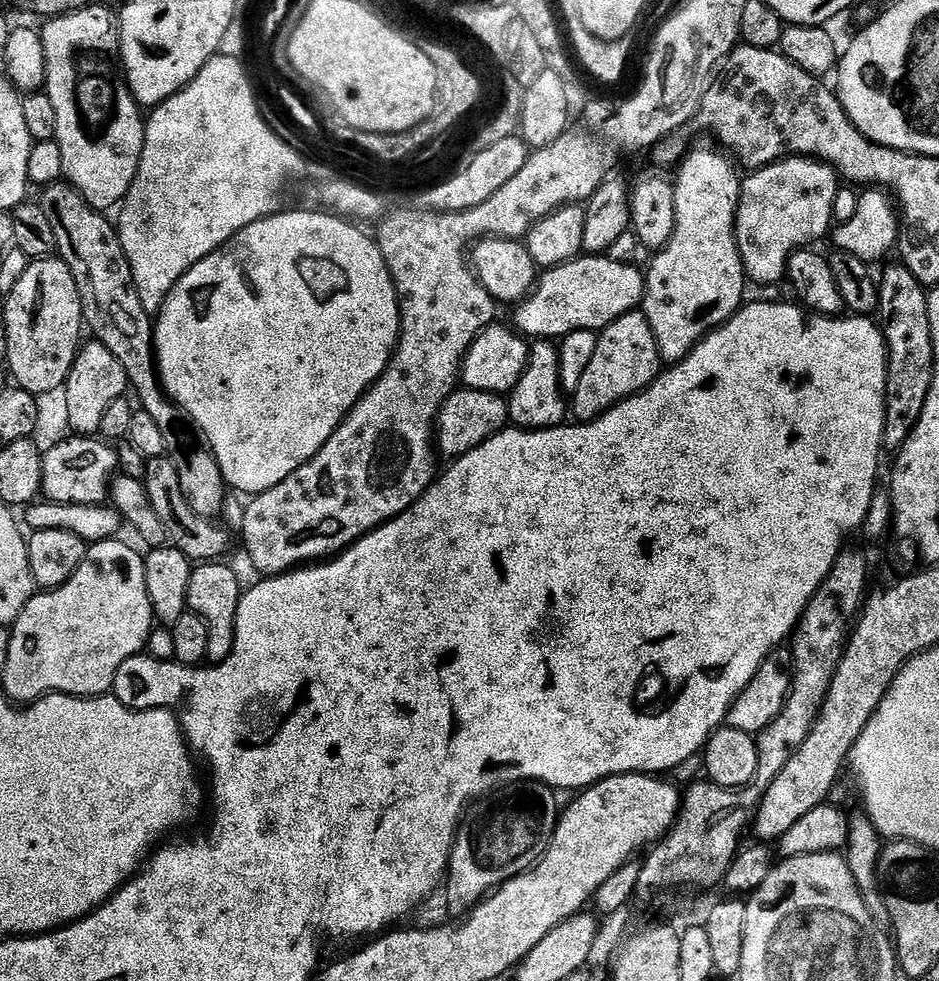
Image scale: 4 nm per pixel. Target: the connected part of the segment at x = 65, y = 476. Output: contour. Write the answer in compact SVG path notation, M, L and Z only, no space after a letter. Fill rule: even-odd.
M75 434L69 437L44 452L43 495L54 504L103 505L118 472L117 449L100 438Z

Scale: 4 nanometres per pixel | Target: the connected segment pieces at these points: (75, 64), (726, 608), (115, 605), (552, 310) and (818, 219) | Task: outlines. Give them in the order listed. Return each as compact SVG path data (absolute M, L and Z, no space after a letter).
M105 6L103 8L79 8L76 12L68 12L65 16L54 16L47 21L48 24L45 26L44 30L39 33L40 40L42 44L42 50L44 51L44 62L45 62L45 78L46 78L46 95L50 98L50 106L54 106L54 122L56 123L56 145L58 150L62 150L62 166L64 167L63 179L67 183L71 184L76 191L82 194L82 198L86 203L90 205L91 208L95 208L97 212L107 213L108 208L112 208L124 195L131 193L133 191L134 185L138 179L138 173L140 171L140 159L142 158L142 150L144 149L144 126L146 123L145 117L142 115L140 117L140 112L142 112L141 105L137 104L134 97L132 97L132 91L128 89L128 81L124 79L124 73L122 71L122 65L120 63L120 21L118 19L117 13L115 11L111 12L111 7Z
M749 303L749 304L748 304L748 305L747 305L747 306L744 306L744 307L741 307L741 309L740 309L740 311L739 311L739 312L737 312L737 313L736 313L736 315L735 315L735 316L733 316L733 317L732 317L732 319L731 319L731 320L728 320L728 321L726 321L726 322L725 322L725 323L724 323L724 325L722 325L722 326L721 326L721 327L719 327L719 328L717 328L717 329L715 329L715 330L713 330L713 331L711 331L711 332L709 332L709 333L708 333L708 335L707 335L707 336L705 336L705 337L704 337L704 339L703 339L703 340L701 340L701 341L700 341L700 343L699 343L699 344L697 344L697 345L696 345L696 347L695 347L695 348L693 348L693 350L692 350L692 353L691 353L691 354L689 354L689 356L686 356L686 357L684 357L684 359L683 359L683 360L681 360L681 361L679 361L679 363L677 363L677 364L676 364L676 365L675 365L675 366L672 366L672 367L669 367L669 368L672 368L672 369L670 369L670 370L669 370L669 372L667 372L667 370L664 370L664 371L661 371L661 372L660 372L660 374L659 374L659 376L657 376L657 378L656 378L656 380L655 380L655 381L653 381L653 383L652 383L652 384L651 384L651 385L649 385L649 387L648 387L648 388L646 388L646 389L644 389L644 391L643 391L643 392L641 392L641 393L640 393L640 394L639 394L639 395L634 395L634 396L631 396L631 397L629 397L629 398L628 398L628 399L626 399L626 400L623 400L623 401L621 401L621 402L620 402L620 403L619 403L619 404L615 404L615 405L613 405L613 407L612 407L612 408L611 408L611 409L609 409L609 410L608 410L608 411L607 411L607 412L604 412L604 413L602 413L602 414L601 414L601 415L600 415L600 416L599 416L599 417L597 417L597 419L596 419L596 420L592 420L592 421L590 421L590 422L588 422L588 423L579 423L579 422L568 422L568 423L565 423L565 424L564 424L564 425L563 425L563 426L561 426L561 427L558 427L558 428L538 428L538 429L535 429L535 430L525 430L525 429L522 429L522 428L517 428L517 427L515 427L515 426L509 426L509 427L507 427L507 428L505 428L505 429L504 429L504 431L502 431L502 432L499 432L499 433L498 433L498 434L497 434L497 436L491 436L491 438L490 438L490 439L488 439L488 441L486 441L486 443L485 443L485 444L479 444L479 446L477 446L477 447L476 447L476 448L475 448L475 449L474 449L474 450L470 450L470 451L469 451L469 452L468 452L468 453L467 453L467 454L465 454L465 455L464 455L464 456L462 456L462 457L459 457L459 459L457 459L457 460L456 460L456 461L455 461L455 462L452 462L452 463L449 463L449 464L452 464L452 465L450 465L450 466L449 466L449 468L448 468L448 473L446 473L446 474L445 474L445 476L444 476L444 477L442 477L442 478L441 478L441 480L440 480L440 477L439 477L439 479L437 479L437 480L436 480L436 481L435 481L435 483L433 483L433 485L432 485L432 487L431 487L431 488L429 488L429 489L428 489L428 491L427 491L427 492L425 492L425 493L424 493L424 495L423 495L423 496L421 496L421 497L420 497L420 499L419 499L419 500L417 500L417 501L416 501L416 503L415 503L415 504L413 504L413 505L412 505L412 507L411 507L411 509L410 509L410 510L409 510L409 511L407 511L407 512L405 512L405 513L404 513L404 515L402 515L402 516L397 516L397 517L396 517L396 519L395 519L395 520L389 520L389 521L388 521L388 523L387 523L387 524L381 524L381 525L380 525L380 527L379 527L379 528L377 528L377 529L376 529L376 531L374 531L374 532L369 532L369 533L368 533L368 535L367 535L367 536L365 536L365 537L363 537L363 538L361 538L361 539L359 539L359 540L357 540L357 541L356 541L356 543L355 543L355 544L353 544L353 545L352 545L352 547L350 547L350 548L346 548L346 549L344 549L344 551L343 551L343 552L341 552L341 553L339 553L339 556L338 556L338 558L332 558L332 559L329 559L329 560L328 560L328 561L327 561L327 562L320 562L320 563L317 563L317 564L316 564L316 565L315 565L315 566L301 566L301 567L299 567L299 568L297 568L297 569L295 569L295 570L293 570L293 571L291 571L291 572L286 572L286 573L284 573L284 575L282 575L282 576L270 576L270 577L267 577L267 578L264 578L264 579L261 579L261 581L262 581L262 582L261 582L261 584L256 584L256 585L254 585L254 586L253 586L253 588L252 588L252 589L250 589L250 590L249 590L249 592L248 592L248 589L247 589L247 591L245 591L245 592L244 592L244 593L243 593L243 595L241 595L241 598L240 598L240 605L239 605L239 606L238 606L238 614L237 614L237 615L236 615L236 637L235 637L235 638L234 638L234 650L233 650L233 651L232 651L232 654L231 654L231 656L228 656L228 657L226 657L226 659L225 659L225 660L224 660L224 663L223 663L223 664L212 664L212 665L211 665L211 666L189 666L189 665L186 665L186 664L178 664L178 688L176 688L176 690L174 690L174 692L172 692L172 700L177 700L177 701L178 701L178 702L172 702L172 710L176 710L176 709L179 709L179 708L180 708L180 707L181 707L181 705L183 705L183 704L184 704L184 703L185 703L185 702L188 702L188 700L192 700L192 721L190 721L190 728L192 728L192 729L193 729L193 730L194 730L194 731L196 731L196 737L197 737L197 738L199 738L199 739L200 739L200 740L199 740L199 742L198 742L198 743L197 743L197 748L204 748L204 753L206 753L206 755L208 755L208 756L212 756L212 768L213 768L213 769L214 769L214 770L215 770L215 772L216 772L216 801L214 801L214 804L220 804L220 826L219 826L219 827L207 827L207 828L206 828L206 834L205 834L205 835L206 835L206 836L200 836L200 837L198 837L198 838L197 838L197 840L196 840L196 844L168 844L168 845L166 845L166 846L165 846L165 848L164 848L164 849L162 849L162 850L161 850L161 848L160 848L160 849L159 849L159 851L157 851L157 852L156 852L156 853L155 853L155 855L153 855L153 856L152 856L152 857L151 857L151 860L150 860L150 863L149 863L149 864L148 864L148 865L147 865L147 868L149 868L149 869L150 869L150 871L151 871L151 872L152 872L152 880L160 880L160 876L172 876L172 880L176 880L176 884L196 884L196 880L204 880L204 876L208 876L208 868L264 868L264 872L276 872L276 876L292 876L292 880L304 880L304 884L308 884L308 888L312 888L312 884L316 884L316 888L324 888L324 912L328 912L328 933L329 933L329 934L331 934L331 935L332 935L332 936L333 936L333 937L335 937L335 936L368 936L368 935L369 935L369 936L368 936L368 937L371 937L371 936L372 936L372 935L373 935L373 934L380 934L380 933L383 933L383 932L384 932L384 931L385 931L385 930L388 930L388 929L391 929L391 928L392 928L392 927L393 927L393 925L395 925L395 924L392 924L392 923L394 923L394 922L395 922L395 920L400 920L400 919L402 919L402 918L403 918L403 916L404 916L404 915L406 915L406 914L407 914L407 912L408 912L408 911L410 911L410 910L411 910L411 908L416 908L416 907L418 907L418 906L419 906L419 904L420 904L420 903L422 903L422 902L423 902L423 900L424 900L424 899L426 899L426 898L427 898L427 896L428 896L428 895L430 895L430 894L431 894L431 892L432 892L432 891L434 891L434 890L435 890L435 888L436 888L436 887L438 887L438 886L439 886L439 884L440 884L440 887L441 887L441 884L442 884L442 881L443 881L443 880L444 880L444 879L445 879L445 876L446 876L446 873L447 873L447 871L448 871L448 862L449 862L449 860L451 860L451 858L452 858L452 845L453 845L453 844L455 844L455 843L456 843L456 834L457 834L457 831L458 831L458 829L459 829L459 828L460 828L460 827L461 827L461 824L462 824L462 821L460 821L460 819L462 819L462 818L463 818L463 816L464 816L464 807L466 807L466 806L467 806L467 804L468 804L468 803L470 803L470 802L471 802L471 800L476 800L476 799L478 799L478 798L479 798L479 796L484 796L484 795L486 795L486 794L487 794L487 792L492 792L492 791L494 791L494 790L495 790L495 788L500 788L500 789L499 789L499 790L504 790L504 789L507 789L507 788L508 788L508 787L509 787L509 786L516 786L516 785L519 785L519 784L520 784L520 783L521 783L521 782L535 782L535 783L538 783L538 784L547 784L547 785L548 785L548 787L549 787L549 788L551 788L551 789L553 789L553 790L561 790L561 789L560 789L560 788L576 788L576 789L575 789L575 790L583 790L583 789L586 789L586 788L590 788L590 787L592 787L592 785L593 785L593 784L599 784L599 783L600 783L600 781L601 781L601 780L606 780L606 779L608 779L608 777L610 777L610 776L622 776L622 775L625 775L625 774L668 774L668 773L664 773L664 772L668 772L668 771L670 771L670 770L671 770L671 768L676 768L676 767L678 767L678 766L679 766L679 764L684 764L684 763L686 763L686 762L687 762L687 760L688 760L688 759L690 759L690 758L691 758L691 756L692 756L692 755L694 755L694 754L695 754L695 752L696 752L696 755L697 755L697 753L699 753L699 752L700 752L700 751L701 751L701 749L703 749L703 747L704 747L704 745L705 745L705 744L707 744L707 742L708 742L708 740L709 740L709 738L711 738L711 737L712 737L712 733L713 733L713 732L715 732L715 731L716 731L716 729L717 729L717 728L719 728L719 727L721 727L721 725L723 725L723 724L724 724L724 723L725 723L725 721L727 721L727 719L728 719L728 711L729 711L729 710L730 710L730 709L731 709L731 708L732 708L732 703L734 703L734 702L735 702L735 701L736 701L736 699L738 699L738 697L740 697L740 691L741 691L741 690L742 690L742 689L743 689L743 688L744 688L744 687L746 687L746 686L747 686L747 684L749 684L749 683L750 683L750 682L751 682L751 680L752 680L752 679L753 679L753 678L754 678L754 674L758 674L758 670L759 670L759 669L760 669L760 667L761 667L761 666L762 666L762 662L763 662L763 661L764 661L764 660L765 660L765 658L766 658L766 657L767 657L767 656L769 656L769 654L770 654L770 653L771 653L771 652L774 652L774 651L776 651L776 649L777 649L777 648L779 648L779 647L781 647L781 645L783 645L783 644L784 644L784 643L785 643L785 641L787 641L787 640L788 640L788 639L789 639L789 637L791 637L791 635L792 635L792 633L793 633L793 632L795 632L795 630L796 630L796 626L797 626L797 624L799 624L799 623L800 623L800 615L802 615L802 614L803 614L803 612L804 612L804 611L805 611L805 610L806 610L806 606L807 606L807 605L808 605L808 603L810 603L810 602L811 602L811 601L812 601L812 599L813 599L813 598L814 598L814 594L815 594L815 593L816 593L816 592L817 592L817 591L818 591L818 590L819 590L819 589L820 589L820 587L821 587L821 586L822 586L822 582L823 582L823 581L824 581L824 579L825 579L825 578L827 578L827 577L828 577L828 575L829 575L829 574L830 574L830 570L831 570L831 569L832 569L832 567L833 567L833 566L834 566L834 562L835 562L835 561L836 561L836 560L837 560L837 559L838 559L838 558L839 558L839 557L840 557L840 553L841 553L841 551L842 551L842 549L843 549L843 548L844 548L844 547L845 547L845 544L844 544L844 539L846 539L846 538L847 538L847 536L848 536L848 535L850 535L850 534L851 534L851 532L852 532L852 531L854 531L854 532L856 532L856 531L857 531L857 529L859 529L859 528L860 528L860 527L861 527L861 524L862 524L862 523L863 523L863 521L864 521L864 519L865 519L865 518L866 518L866 516L867 516L867 512L868 512L868 511L869 511L869 510L870 510L870 504L871 504L871 496L872 496L872 495L873 495L873 494L874 494L874 492L875 492L875 488L876 488L876 485L877 485L877 483L878 483L878 477L876 477L876 475L878 475L878 474L879 474L879 472L880 472L880 452L881 452L881 453L882 453L882 449L883 449L883 448L884 448L884 400L885 400L885 399L886 399L886 398L887 398L887 396L888 396L888 350L887 350L887 347L886 347L886 345L885 345L885 342L884 342L884 334L883 334L883 331L882 331L882 328L881 328L881 325L880 325L880 324L879 324L879 323L877 323L877 324L875 324L875 322L874 322L874 321L875 321L875 319L872 319L872 318L869 318L869 317L866 317L866 316L858 316L858 315L855 315L855 314L852 314L852 315L849 315L849 316L848 316L848 317L847 317L847 318L848 318L848 319L849 319L849 320L844 320L844 319L845 319L845 318L829 318L829 317L827 317L827 316L818 316L818 315L813 315L813 316L812 316L812 317L811 317L811 318L809 318L809 317L808 317L808 316L807 316L807 315L806 315L806 312L805 312L805 309L804 309L804 308L803 308L803 307L800 307L800 306L797 306L797 305L796 305L796 304L795 304L795 303L793 303L793 304L794 304L794 305L792 305L792 304L752 304L752 305L750 305L750 304L751 304L751 303Z
M113 538L93 543L88 550L88 557L80 563L80 569L69 578L60 588L40 590L28 601L26 607L20 611L20 616L11 625L8 637L10 650L6 654L6 670L2 674L4 680L3 695L20 706L27 706L37 700L51 697L53 694L62 696L79 696L81 698L99 698L112 692L112 683L118 674L118 666L126 662L126 658L139 656L147 649L148 639L154 631L154 617L150 594L146 594L146 570L144 569L144 556L136 553L128 544L123 544L120 538Z
M584 254L575 260L569 260L566 264L557 264L554 268L549 268L539 277L538 283L535 288L532 289L530 295L515 309L516 312L516 324L515 327L519 329L525 337L536 336L532 338L552 338L548 336L557 336L557 338L563 338L569 336L571 332L595 332L599 333L601 330L609 328L615 320L622 318L628 312L635 312L641 307L642 301L646 296L646 276L643 271L640 272L636 268L631 268L632 264L613 258L608 254Z
M785 158L757 168L745 175L740 190L740 205L736 211L736 244L740 247L740 257L744 263L747 279L756 284L776 284L785 279L790 261L797 250L807 249L815 240L829 235L834 221L835 194L838 189L838 173L829 164L811 158Z

